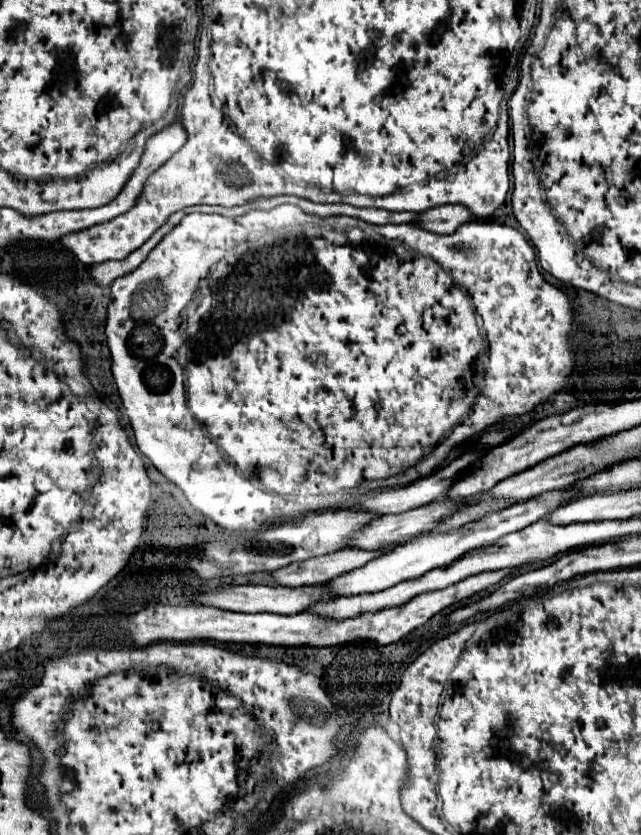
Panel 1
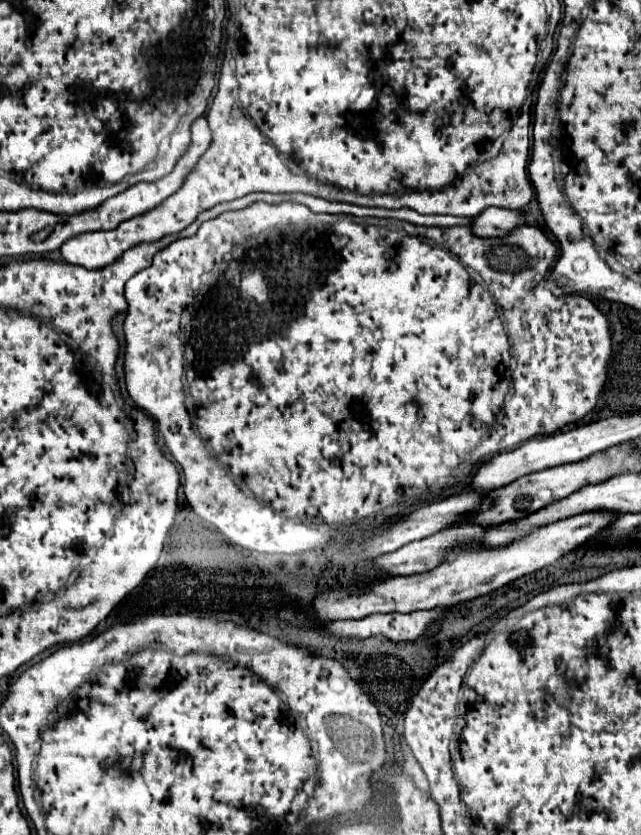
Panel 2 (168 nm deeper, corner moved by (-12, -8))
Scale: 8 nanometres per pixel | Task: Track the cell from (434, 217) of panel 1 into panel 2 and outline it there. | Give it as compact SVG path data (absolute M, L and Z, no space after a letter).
M492 207L486 209L478 219L472 219L470 227L478 233L478 237L504 237L520 225L524 225L524 211Z

